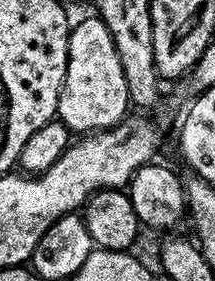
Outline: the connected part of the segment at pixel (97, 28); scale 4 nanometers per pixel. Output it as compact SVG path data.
M98 16L84 18L71 27L68 36L66 80L60 93L59 121L69 131L84 136L89 132L110 130L123 122L129 113L128 89L116 45L106 24Z

